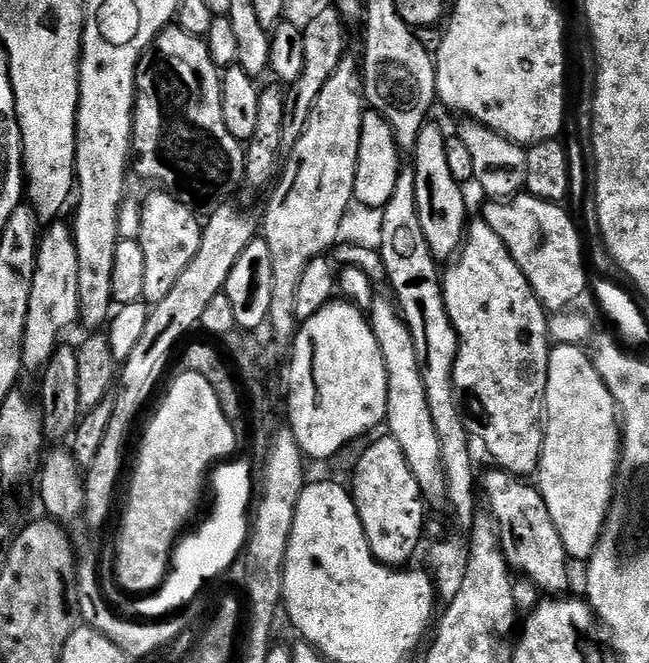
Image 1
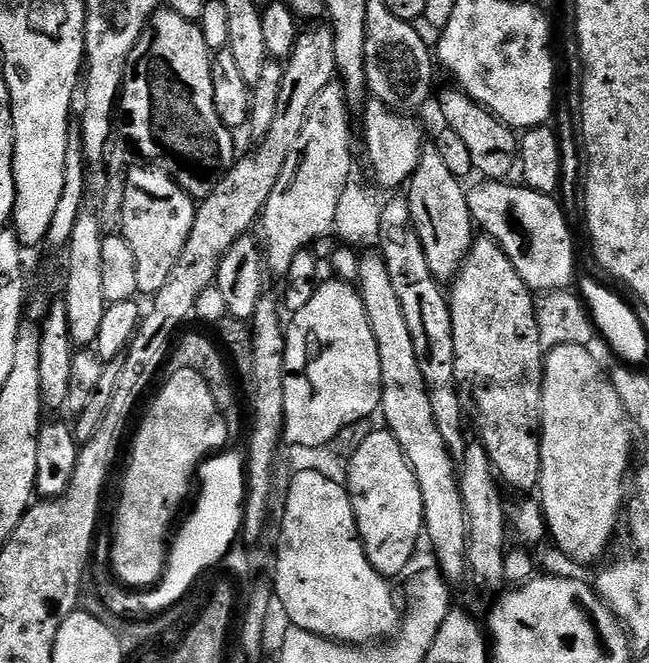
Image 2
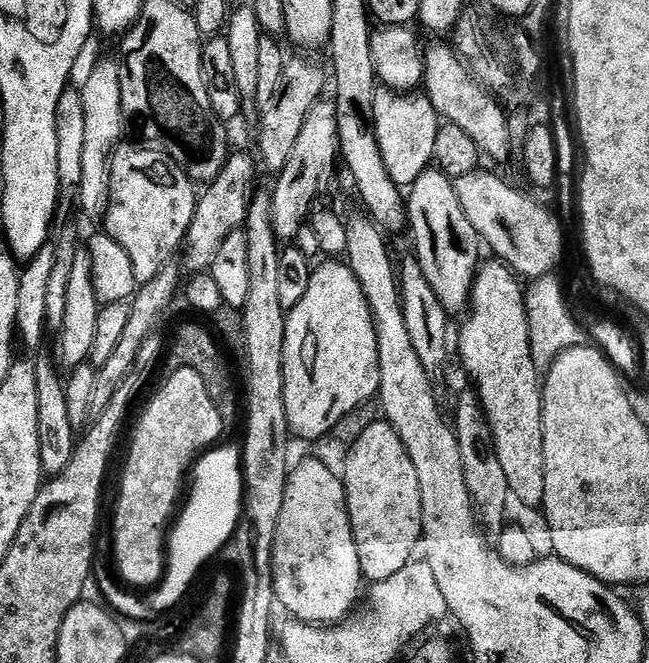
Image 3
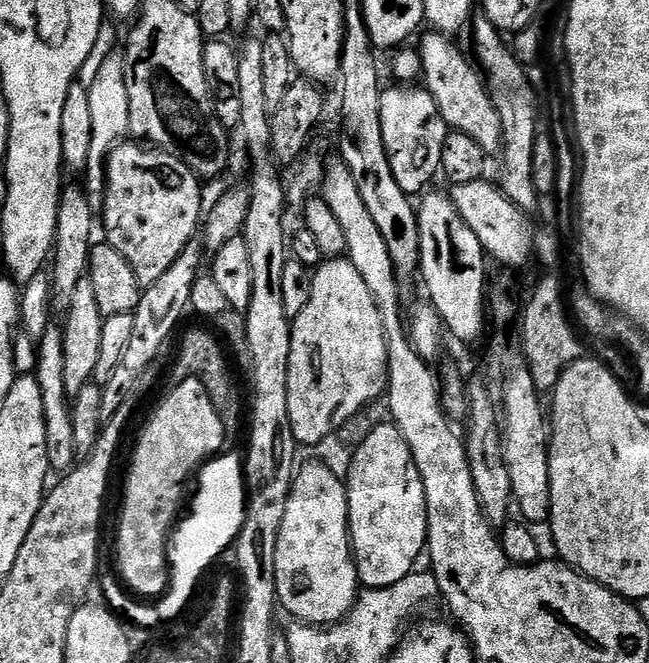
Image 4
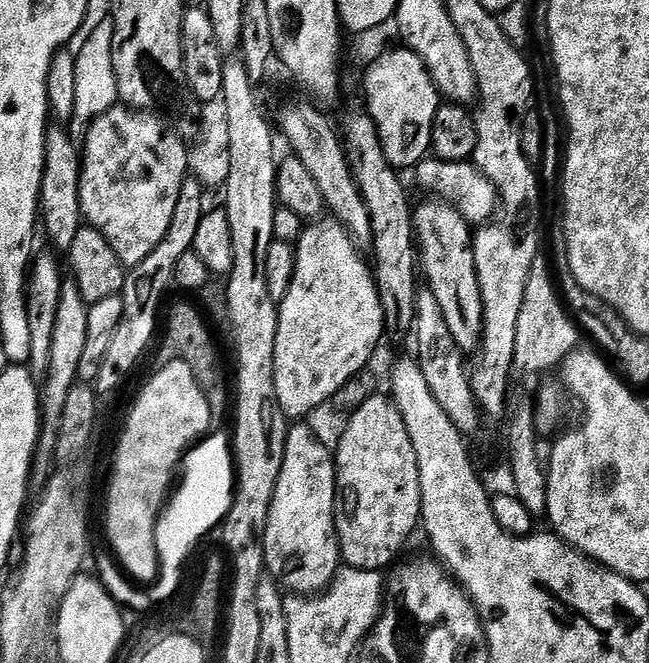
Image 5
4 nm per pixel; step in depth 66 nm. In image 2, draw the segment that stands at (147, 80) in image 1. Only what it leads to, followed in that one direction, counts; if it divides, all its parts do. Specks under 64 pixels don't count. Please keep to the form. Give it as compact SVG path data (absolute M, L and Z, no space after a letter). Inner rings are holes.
M164 6L157 10L144 33L136 40L136 49L132 51L130 63L124 73L124 83L118 101L119 109L124 110L124 128L132 139L134 147L140 151L141 161L151 162L172 175L180 182L194 167L198 168L199 197L205 198L215 190L232 165L238 159L236 144L232 141L233 129L227 128L218 118L214 106L214 82L212 81L212 58L214 52L206 46L199 23L186 20L174 10Z

